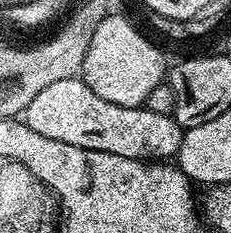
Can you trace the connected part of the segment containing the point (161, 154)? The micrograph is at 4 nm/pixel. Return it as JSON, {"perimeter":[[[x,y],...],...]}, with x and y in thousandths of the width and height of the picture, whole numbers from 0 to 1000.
{"perimeter":[[[338,326],[247,339],[143,408],[143,442],[108,476],[108,515],[160,579],[195,579],[195,597],[247,597],[264,614],[316,614],[316,631],[394,635],[403,648],[455,648],[494,665],[541,665],[541,682],[597,691],[719,695],[753,678],[784,631],[792,592],[788,545],[758,524],[740,494],[675,494],[628,459],[524,459],[506,442],[472,442],[472,425],[437,425]]]}

